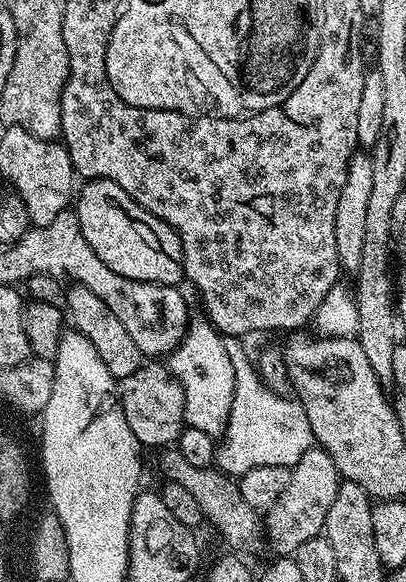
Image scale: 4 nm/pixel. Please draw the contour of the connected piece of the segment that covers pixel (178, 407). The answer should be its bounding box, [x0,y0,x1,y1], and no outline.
[118,363,184,447]

